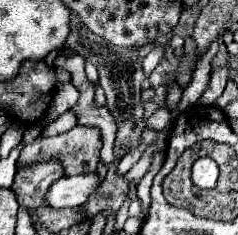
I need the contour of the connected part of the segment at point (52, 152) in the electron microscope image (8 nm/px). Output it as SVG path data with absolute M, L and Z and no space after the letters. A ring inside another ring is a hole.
M73 127L55 137L41 137L21 151L17 165L31 165L59 157L65 165L65 175L95 171L101 149L101 133L95 127Z

